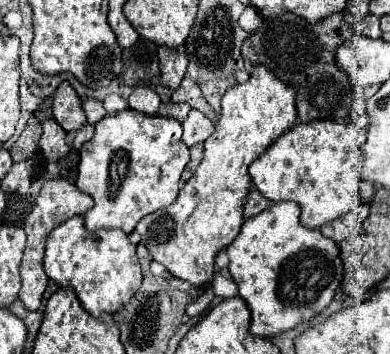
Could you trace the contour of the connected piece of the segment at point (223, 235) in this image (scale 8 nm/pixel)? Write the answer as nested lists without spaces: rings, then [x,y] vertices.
[[[262,64],[252,68],[250,80],[224,92],[216,130],[204,142],[204,158],[194,176],[184,184],[174,204],[144,216],[136,226],[150,256],[164,264],[172,276],[188,280],[194,286],[214,280],[214,256],[238,236],[244,222],[242,202],[252,186],[248,164],[296,124],[294,96],[294,86],[282,82]]]

